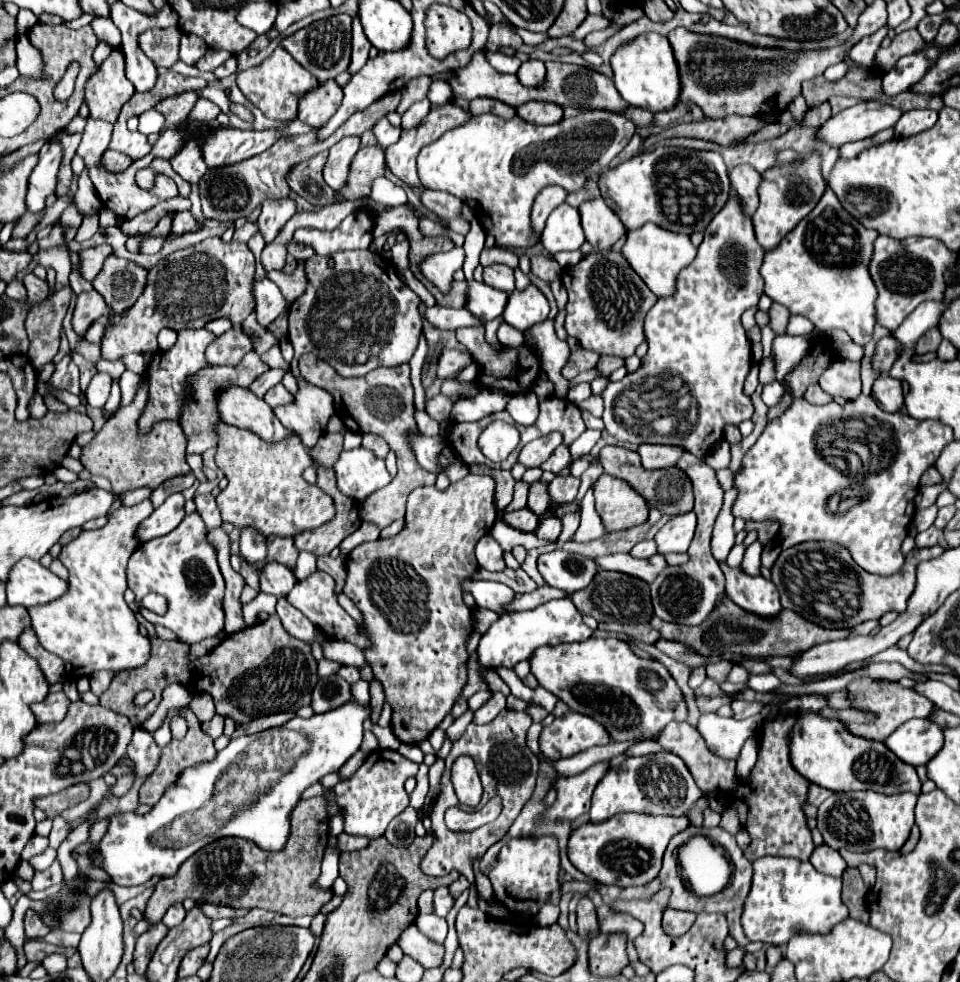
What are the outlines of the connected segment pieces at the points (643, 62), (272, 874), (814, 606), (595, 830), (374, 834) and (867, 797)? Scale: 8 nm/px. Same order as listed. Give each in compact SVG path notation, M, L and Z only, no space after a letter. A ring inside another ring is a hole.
M640 34L634 40L618 46L610 56L610 66L614 72L614 84L618 94L632 106L646 108L650 112L670 110L680 96L678 66L672 54L672 46L662 34Z
M318 796L318 798L300 800L290 814L290 824L292 826L290 826L288 842L280 852L264 852L254 842L234 838L234 836L214 840L208 846L200 848L194 856L188 858L188 862L184 862L184 866L180 866L180 870L172 878L162 878L156 884L144 916L150 918L150 922L154 926L156 922L162 920L164 912L172 904L182 902L184 898L192 898L194 902L212 902L212 904L224 904L224 906L234 906L234 908L246 908L246 910L266 908L266 910L274 910L274 912L280 912L286 916L306 916L306 914L316 916L320 912L320 908L332 898L330 890L312 888L314 880L320 876L320 864L322 864L324 850L328 844L328 814L326 814L324 798Z
M804 542L800 546L780 552L778 560L772 566L772 582L776 584L776 588L780 592L780 600L782 600L784 608L794 610L802 618L806 618L818 626L824 626L824 628L854 628L856 624L872 620L872 618L880 618L884 612L890 612L890 610L904 612L904 606L916 584L916 566L924 560L932 560L932 558L940 556L942 552L944 552L944 548L940 548L940 546L916 548L910 554L906 554L906 562L898 574L876 576L876 574L868 574L868 572L860 570L860 566L856 566L856 562L852 562L852 556L840 544Z
M616 814L604 822L586 822L572 830L568 840L568 860L588 878L600 884L640 886L652 882L662 868L662 854L674 834L684 830L690 820L648 816L648 814ZM644 848L644 850L638 850Z
M378 750L372 752L360 770L346 782L338 782L334 792L338 796L338 806L342 808L344 818L344 832L350 836L364 836L364 838L380 838L386 826L408 808L408 794L404 790L404 780L416 776L418 764L406 760L394 750Z
M836 792L818 806L818 830L824 836L826 846L852 852L868 852L874 848L900 850L914 826L916 794L884 796L878 792Z

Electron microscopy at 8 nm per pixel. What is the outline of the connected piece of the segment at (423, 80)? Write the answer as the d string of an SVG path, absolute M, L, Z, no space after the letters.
M418 76L414 80L410 80L404 88L402 88L402 102L398 106L398 114L404 114L414 102L426 98L426 92L428 92L428 86L430 86L432 78L430 76Z

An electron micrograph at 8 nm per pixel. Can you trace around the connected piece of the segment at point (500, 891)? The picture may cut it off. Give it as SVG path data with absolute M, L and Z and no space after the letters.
M530 836L530 838L512 838L504 848L498 852L496 866L488 874L494 898L502 906L506 906L512 914L528 914L536 916L542 904L560 902L560 852L558 852L558 838L556 836Z

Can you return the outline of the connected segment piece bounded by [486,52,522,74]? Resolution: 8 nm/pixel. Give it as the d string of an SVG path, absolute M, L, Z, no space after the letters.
M486 52L488 54L488 60L490 60L490 64L496 68L496 70L500 70L500 72L506 72L506 74L516 74L518 72L518 68L520 68L520 60L512 60L510 56L506 56L506 54L492 54L492 52Z

